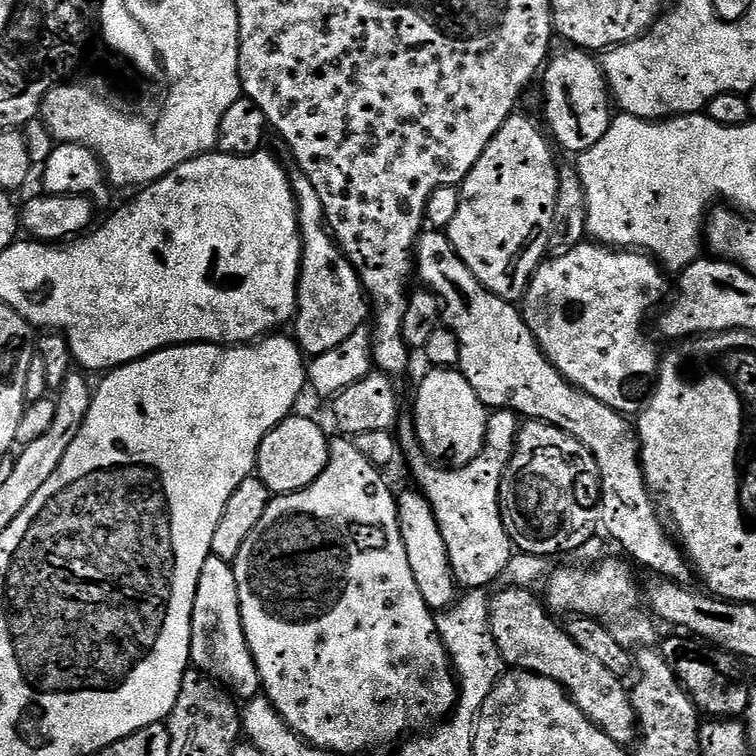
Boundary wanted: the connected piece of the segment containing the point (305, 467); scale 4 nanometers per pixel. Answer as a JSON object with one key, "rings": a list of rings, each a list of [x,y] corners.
{"rings":[[[293,414],[274,430],[270,430],[266,438],[262,438],[262,446],[256,455],[255,471],[269,492],[297,492],[310,486],[310,482],[314,482],[318,474],[322,474],[328,461],[329,443],[330,436],[327,436],[310,417]]]}

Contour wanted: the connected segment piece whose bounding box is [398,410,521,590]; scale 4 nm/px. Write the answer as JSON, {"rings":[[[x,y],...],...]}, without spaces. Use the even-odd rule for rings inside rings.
{"rings":[[[496,410],[488,418],[488,439],[484,441],[484,449],[470,462],[461,468],[441,466],[433,462],[423,448],[420,440],[416,437],[416,426],[411,419],[401,419],[398,425],[398,439],[403,459],[408,459],[408,468],[416,479],[415,484],[419,491],[423,492],[432,504],[434,514],[438,518],[438,526],[442,530],[442,539],[446,541],[446,550],[450,554],[450,566],[461,589],[471,590],[473,588],[487,589],[495,585],[496,579],[510,562],[514,553],[512,539],[506,534],[504,523],[500,517],[500,479],[504,477],[506,466],[514,454],[516,435],[520,432],[521,421],[515,412],[507,410]]]}

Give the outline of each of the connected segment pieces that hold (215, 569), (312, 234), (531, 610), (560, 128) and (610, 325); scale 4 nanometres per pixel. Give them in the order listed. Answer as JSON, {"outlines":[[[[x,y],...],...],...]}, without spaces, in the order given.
{"outlines":[[[[209,556],[208,561],[202,566],[202,574],[198,574],[192,611],[190,650],[191,663],[199,671],[211,676],[217,684],[223,684],[233,697],[247,702],[261,695],[258,666],[250,654],[242,626],[238,582],[234,578],[232,564],[217,556]]],[[[299,170],[293,171],[290,179],[300,219],[300,239],[304,241],[300,259],[300,295],[296,298],[296,315],[294,317],[294,325],[296,324],[294,339],[305,357],[311,358],[326,354],[326,350],[334,350],[334,346],[346,342],[346,338],[350,338],[350,334],[365,327],[370,320],[370,300],[364,294],[364,287],[354,266],[345,258],[344,251],[336,245],[332,233],[326,227],[322,198],[318,198],[318,190],[314,190],[314,182],[310,182],[310,178],[306,178],[306,174]]],[[[502,588],[495,593],[497,596],[493,595],[490,599],[490,630],[494,634],[494,642],[502,654],[505,665],[512,670],[533,672],[558,682],[568,691],[578,708],[601,730],[610,734],[610,738],[614,738],[614,742],[625,746],[631,745],[638,736],[638,721],[626,684],[624,688],[625,681],[602,666],[593,656],[586,654],[586,651],[582,650],[577,642],[574,642],[570,634],[560,624],[556,625],[551,620],[553,617],[550,615],[549,609],[542,603],[541,597],[537,593],[536,597],[534,592],[528,588]]],[[[575,46],[567,50],[569,52],[560,52],[557,56],[555,53],[543,69],[544,116],[548,119],[546,128],[551,139],[566,151],[579,154],[590,150],[606,134],[614,119],[614,108],[601,61]]],[[[585,242],[574,246],[568,252],[562,252],[545,259],[544,263],[538,266],[538,270],[532,275],[532,280],[528,283],[528,289],[522,301],[524,321],[526,326],[530,326],[538,346],[544,351],[549,362],[562,374],[562,378],[569,380],[578,390],[598,398],[598,402],[610,406],[616,412],[636,414],[641,411],[642,405],[649,399],[658,375],[658,365],[662,359],[661,353],[659,351],[656,353],[651,338],[643,332],[643,328],[648,311],[664,296],[664,276],[666,276],[665,269],[651,255],[645,254],[643,251],[617,250],[615,247],[607,247],[601,243]]]]}

